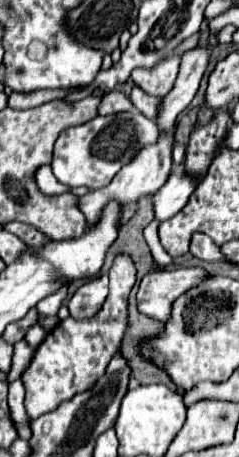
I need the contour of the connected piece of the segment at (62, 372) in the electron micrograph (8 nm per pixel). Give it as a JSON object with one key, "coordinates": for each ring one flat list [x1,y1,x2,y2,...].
{"coordinates":[[121,253,115,257,109,269,109,295,95,319,61,321,45,341,37,347,29,367,23,371,21,381,25,385,24,406,29,417,34,420,41,415,54,411,67,399,83,393,95,385,95,379,103,375,107,363,119,351,121,339,127,329,127,297,135,285,135,265,129,255]]}

